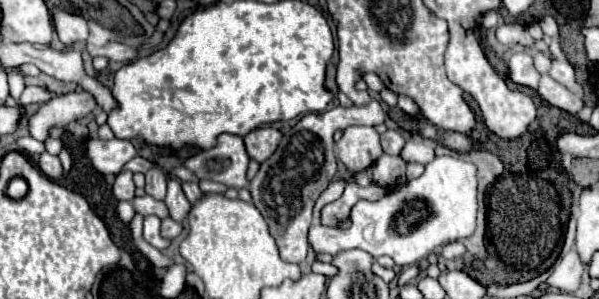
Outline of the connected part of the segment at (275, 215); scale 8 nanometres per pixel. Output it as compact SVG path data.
M372 100L364 106L336 106L322 114L306 114L294 128L290 128L288 134L284 134L278 150L264 164L260 164L258 174L248 184L248 190L252 194L254 206L268 220L272 236L276 236L280 256L284 256L284 260L302 262L308 254L308 228L312 226L314 204L336 174L332 140L334 132L352 124L378 126L384 124L384 118L386 114L378 100Z

